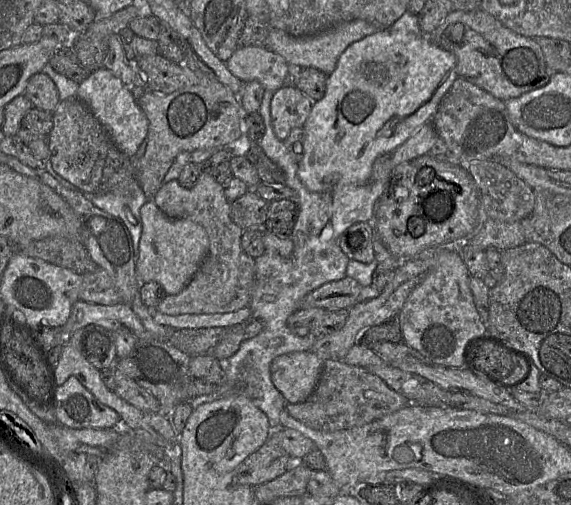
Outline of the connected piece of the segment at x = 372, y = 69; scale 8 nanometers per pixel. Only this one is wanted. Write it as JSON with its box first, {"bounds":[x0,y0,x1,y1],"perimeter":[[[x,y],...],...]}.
{"bounds":[298,27,458,193],"perimeter":[[[389,27],[381,28],[374,34],[353,42],[340,55],[335,70],[327,76],[325,95],[321,100],[313,103],[312,110],[304,124],[304,157],[298,166],[300,181],[308,190],[317,193],[330,193],[337,188],[347,185],[366,184],[370,181],[374,161],[383,154],[393,152],[405,143],[419,128],[426,123],[430,123],[437,112],[441,100],[458,77],[456,56],[452,52],[433,44],[425,34],[417,36],[407,31],[396,31]]]}

